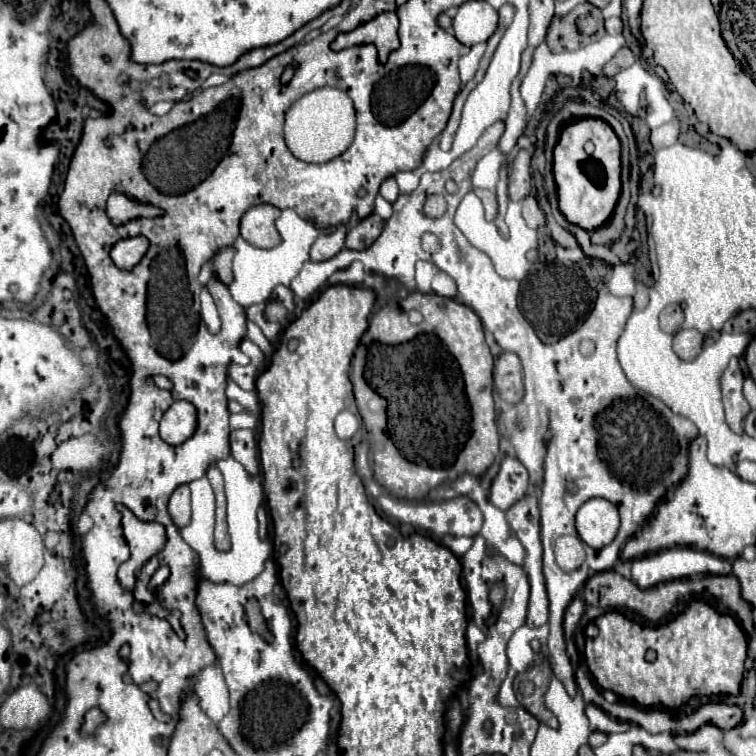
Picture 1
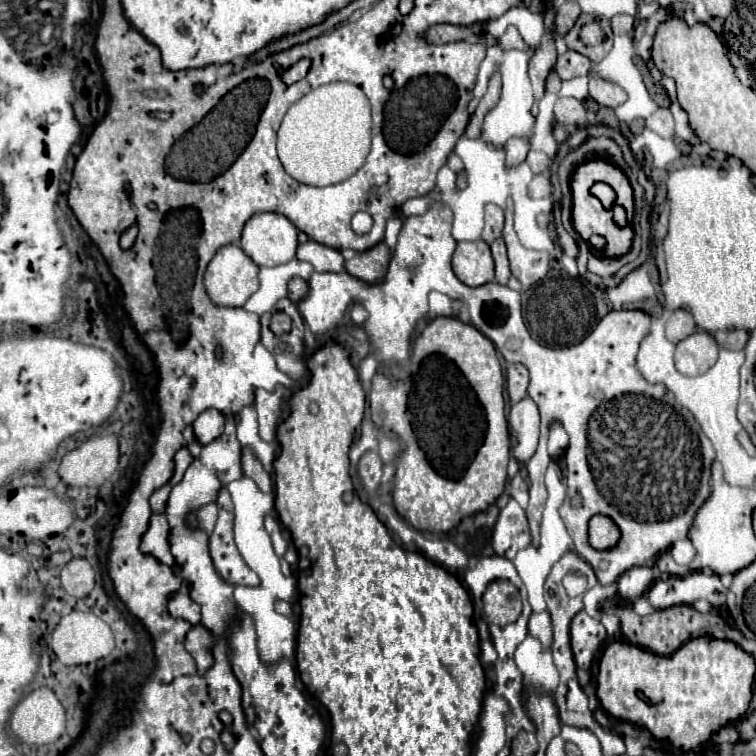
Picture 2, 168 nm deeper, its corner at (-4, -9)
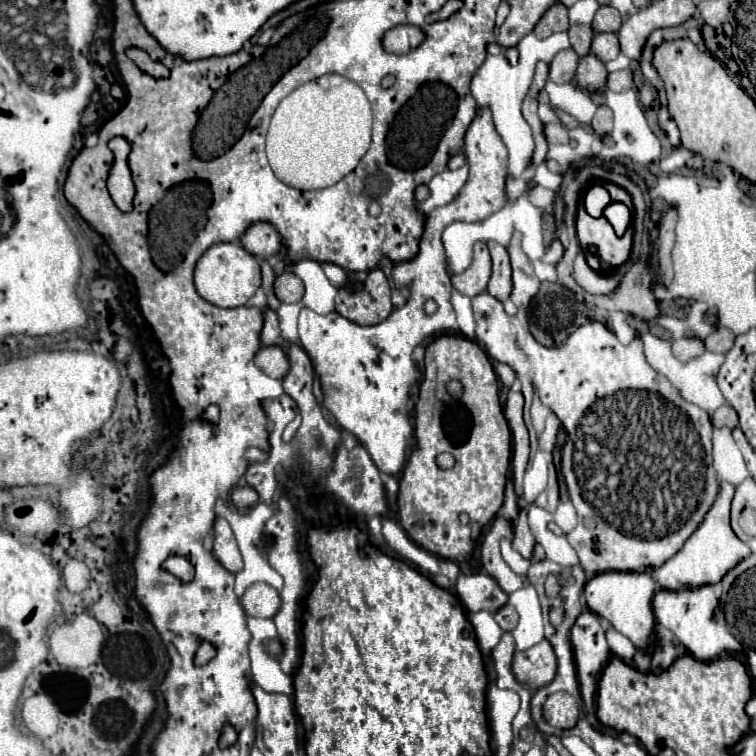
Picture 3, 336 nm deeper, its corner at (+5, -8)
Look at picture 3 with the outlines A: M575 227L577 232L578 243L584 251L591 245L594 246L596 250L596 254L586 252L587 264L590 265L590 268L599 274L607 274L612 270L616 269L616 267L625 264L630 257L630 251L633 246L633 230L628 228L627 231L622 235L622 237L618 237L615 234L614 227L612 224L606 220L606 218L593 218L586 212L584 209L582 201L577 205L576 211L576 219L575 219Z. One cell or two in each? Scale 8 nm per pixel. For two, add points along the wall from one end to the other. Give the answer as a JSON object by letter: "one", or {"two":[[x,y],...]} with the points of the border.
{"A":"one"}

